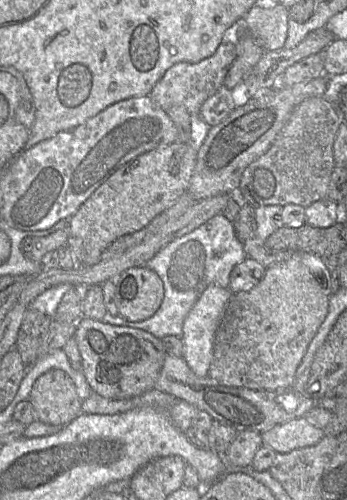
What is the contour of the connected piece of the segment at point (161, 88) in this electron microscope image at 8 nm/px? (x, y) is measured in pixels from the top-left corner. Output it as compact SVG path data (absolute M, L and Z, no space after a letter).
M223 40L212 56L198 63L179 62L171 66L155 84L149 96L164 111L174 106L183 106L191 117L198 116L203 103L223 85L225 75L235 57L235 45Z

